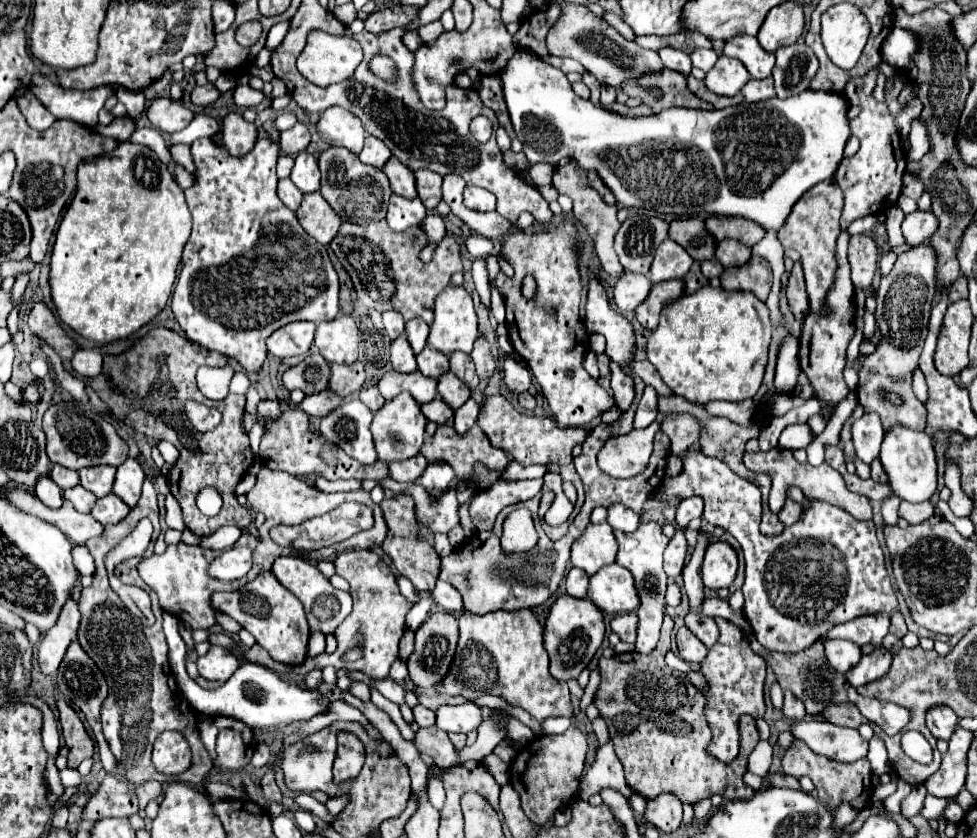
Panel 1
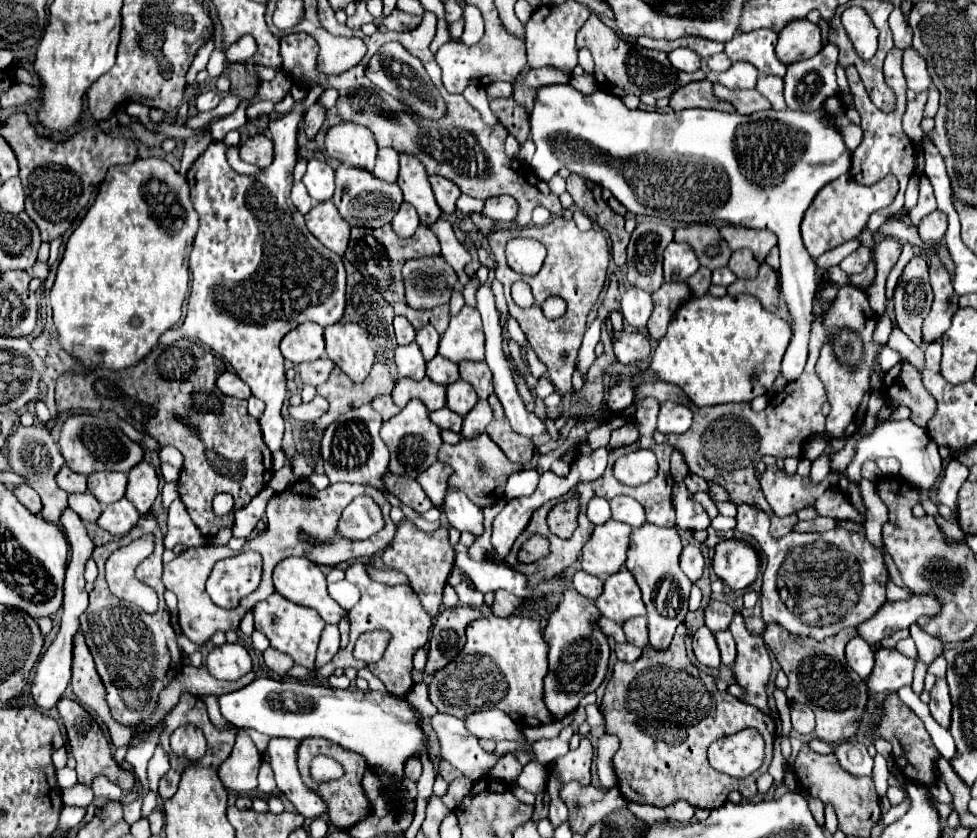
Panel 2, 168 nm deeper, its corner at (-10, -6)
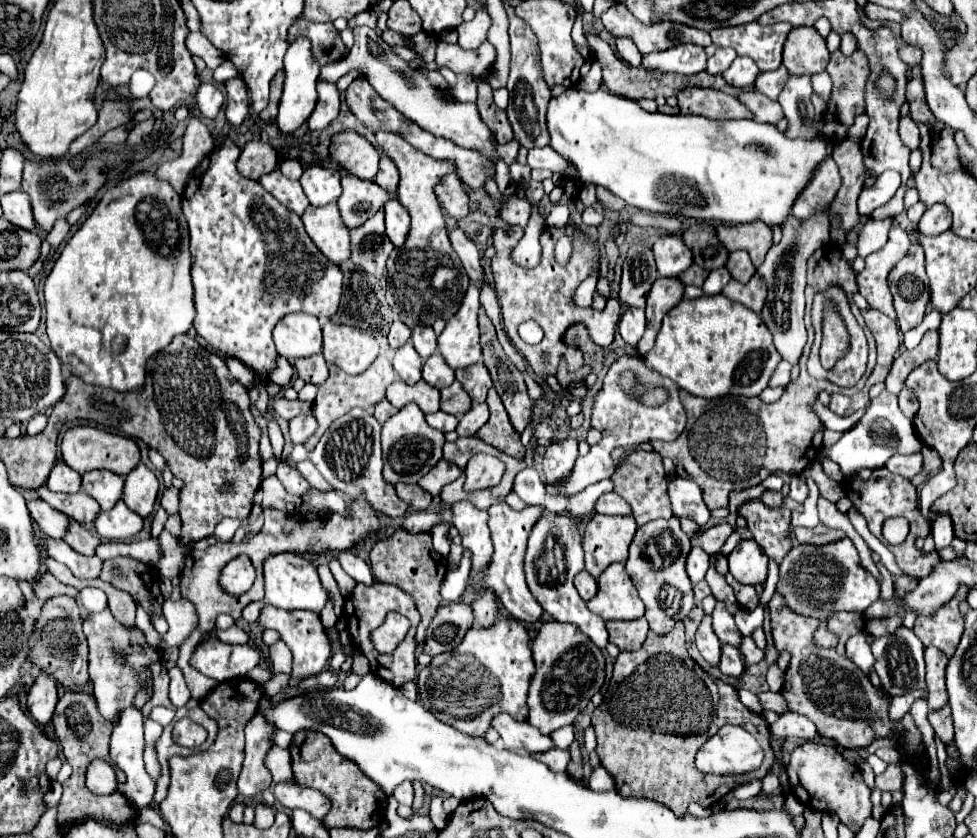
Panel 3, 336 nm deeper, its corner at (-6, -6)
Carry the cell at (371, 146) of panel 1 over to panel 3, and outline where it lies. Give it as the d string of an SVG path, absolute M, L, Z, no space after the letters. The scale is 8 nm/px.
M386 154L380 156L380 170L378 170L374 182L378 186L382 186L384 190L388 190L388 192L396 192L396 186L398 186L398 168L392 162L390 156L386 156Z

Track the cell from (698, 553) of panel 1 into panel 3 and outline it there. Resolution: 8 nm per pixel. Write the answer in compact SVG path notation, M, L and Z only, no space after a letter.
M716 604L712 612L712 626L714 626L714 634L720 638L722 644L732 644L732 646L740 644L740 632L734 624L734 618L728 616L728 612L724 612L722 604Z

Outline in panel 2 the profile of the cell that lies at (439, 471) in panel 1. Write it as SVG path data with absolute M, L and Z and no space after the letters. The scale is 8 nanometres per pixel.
M458 490L446 492L444 504L442 504L442 512L446 514L450 526L458 528L460 532L466 530L472 536L480 536L484 532L482 508L476 508L476 504L472 504L468 500L468 496L464 496Z

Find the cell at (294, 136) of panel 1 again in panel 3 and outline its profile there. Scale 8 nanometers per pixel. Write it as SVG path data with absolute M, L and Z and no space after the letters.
M318 82L318 102L312 116L308 118L310 130L326 128L338 116L338 110L340 110L340 94L336 90L336 84Z

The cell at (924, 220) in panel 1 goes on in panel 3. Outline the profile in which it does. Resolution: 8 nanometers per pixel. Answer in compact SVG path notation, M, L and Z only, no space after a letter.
M934 204L932 208L928 208L918 222L918 228L924 236L938 236L944 230L950 230L950 226L952 214L948 212L948 208L944 208L944 204Z

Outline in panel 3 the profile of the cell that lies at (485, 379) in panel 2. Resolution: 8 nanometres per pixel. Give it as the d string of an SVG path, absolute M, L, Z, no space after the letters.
M482 362L472 364L472 368L458 368L456 380L464 386L468 396L472 398L472 404L486 402L486 394L492 388L492 378Z

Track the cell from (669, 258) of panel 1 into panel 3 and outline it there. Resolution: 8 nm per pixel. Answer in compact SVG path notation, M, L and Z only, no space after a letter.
M664 236L652 244L654 260L660 276L678 278L686 268L692 266L692 252L680 236Z

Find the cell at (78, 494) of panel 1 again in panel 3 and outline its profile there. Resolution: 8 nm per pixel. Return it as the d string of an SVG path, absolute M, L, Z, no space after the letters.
M40 486L40 488L36 488L36 494L42 500L46 500L52 508L56 508L56 510L72 516L80 524L94 522L94 518L100 512L100 506L96 504L96 500L92 500L84 492L78 492L78 494L62 494L62 492L52 492L46 486Z

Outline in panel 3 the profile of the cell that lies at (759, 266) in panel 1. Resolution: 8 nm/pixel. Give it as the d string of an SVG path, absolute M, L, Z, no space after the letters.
M756 272L750 282L742 284L742 282L736 282L736 280L730 280L724 290L722 290L724 296L728 296L730 300L734 302L740 302L744 304L746 308L754 310L754 312L760 312L762 306L764 306L764 300L766 300L766 282L764 278Z

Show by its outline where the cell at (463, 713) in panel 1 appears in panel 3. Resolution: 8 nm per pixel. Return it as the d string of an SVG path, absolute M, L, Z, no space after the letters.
M504 712L492 718L492 728L500 734L508 750L524 750L532 754L532 752L544 752L554 746L550 736L540 734L540 730L530 726L528 722L512 720L512 716Z

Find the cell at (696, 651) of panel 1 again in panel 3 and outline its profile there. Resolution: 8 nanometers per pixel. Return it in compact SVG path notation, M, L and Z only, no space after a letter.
M704 616L698 630L696 630L696 646L702 654L702 658L716 666L720 660L720 640L716 640L716 634L712 632L712 620L710 616Z

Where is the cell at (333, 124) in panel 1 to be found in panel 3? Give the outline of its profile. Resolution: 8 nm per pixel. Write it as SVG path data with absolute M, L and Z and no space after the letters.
M342 130L332 136L330 156L358 178L372 180L378 172L378 150L354 130Z

